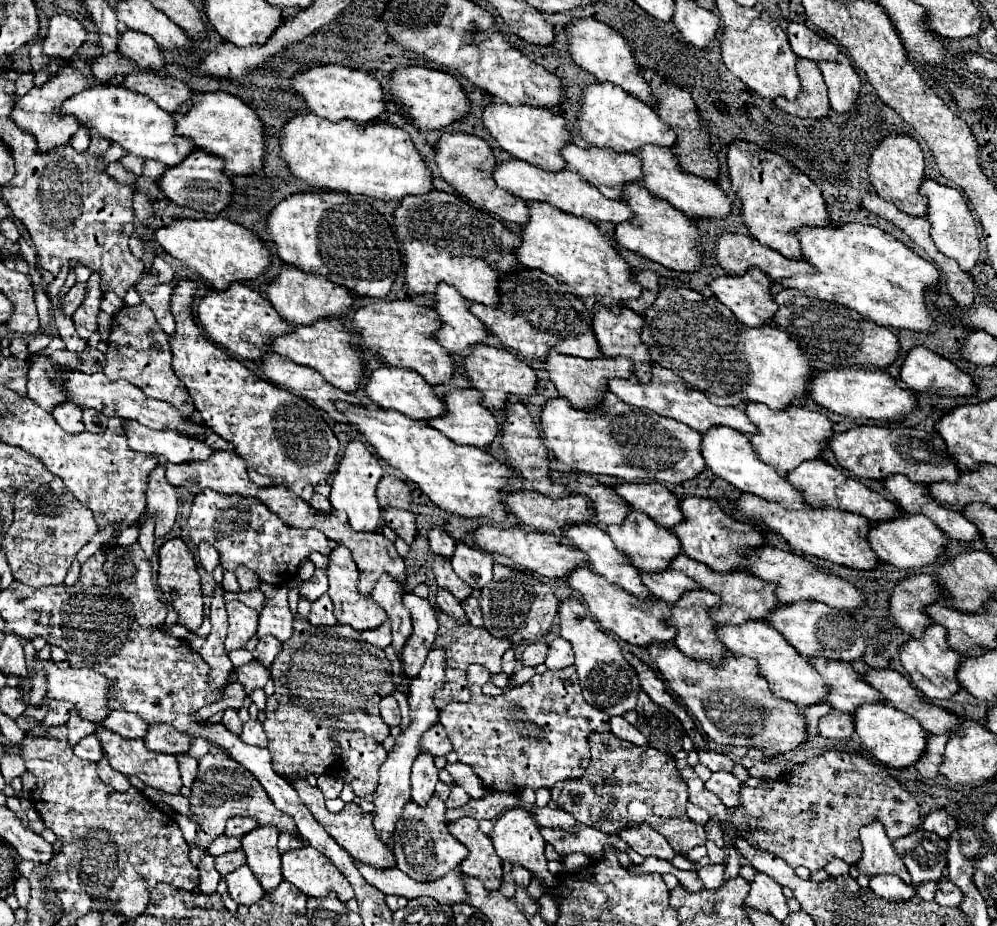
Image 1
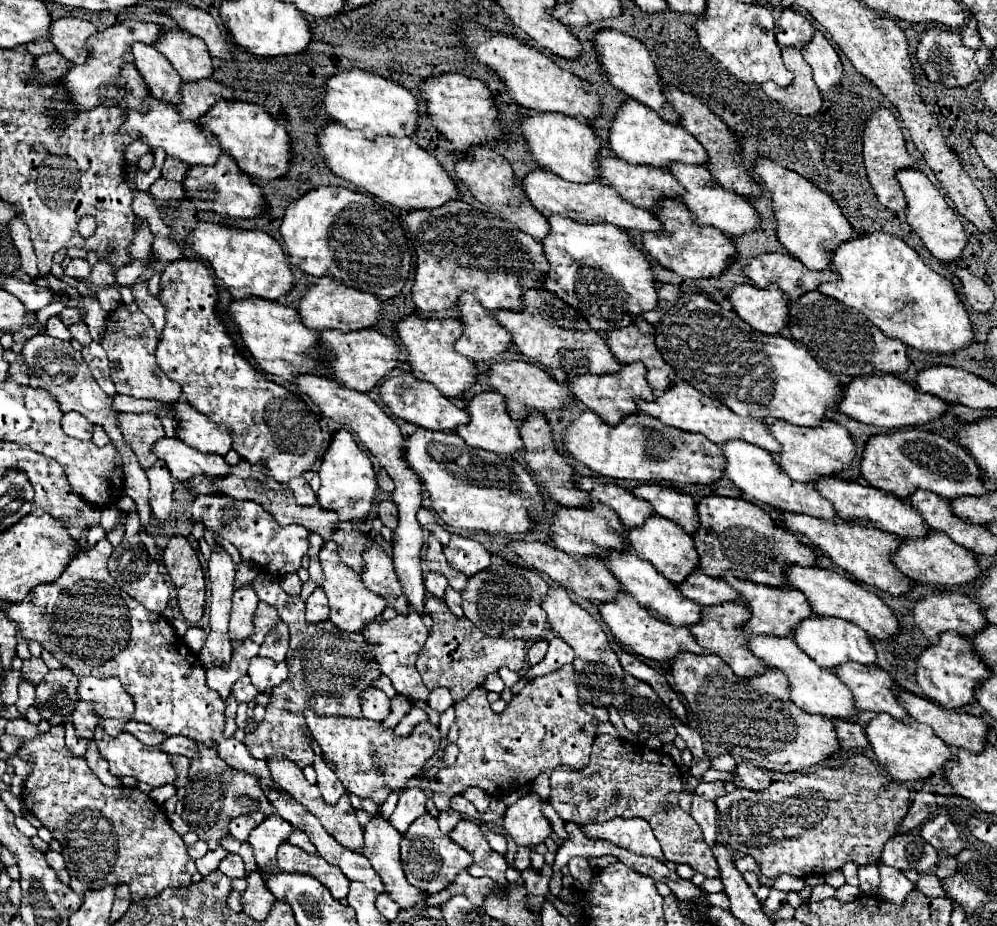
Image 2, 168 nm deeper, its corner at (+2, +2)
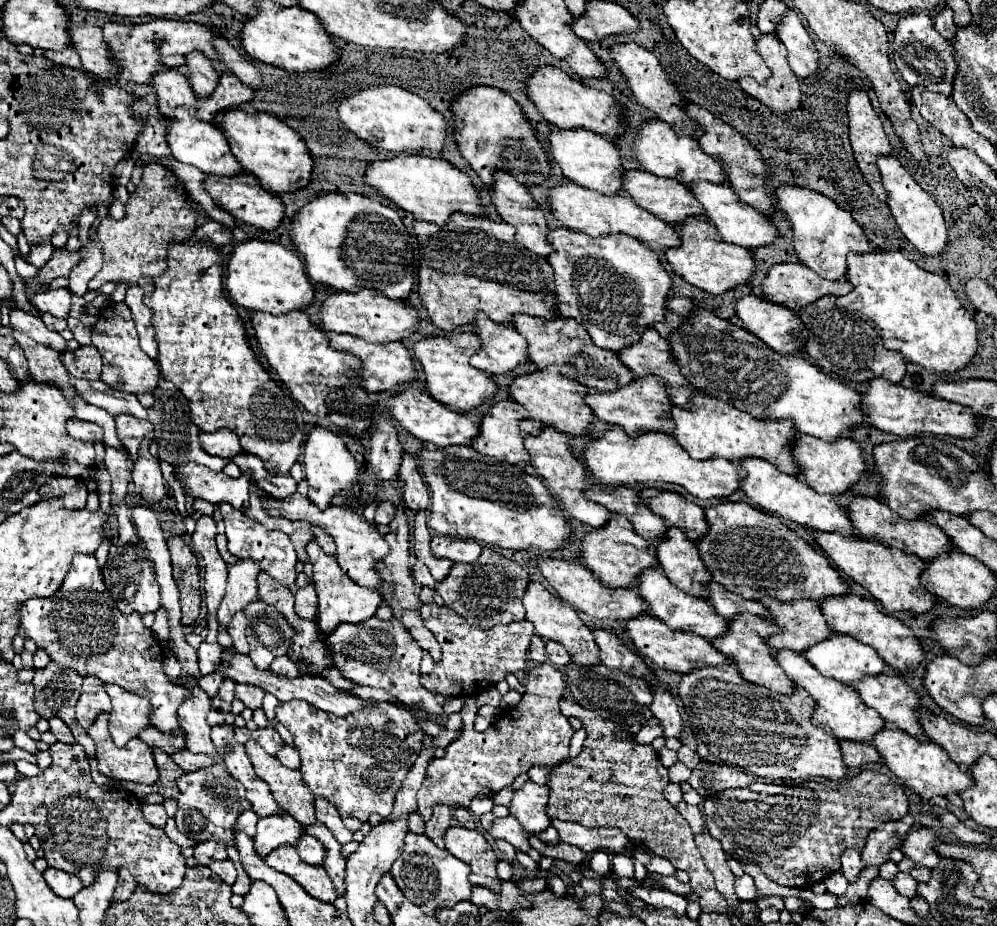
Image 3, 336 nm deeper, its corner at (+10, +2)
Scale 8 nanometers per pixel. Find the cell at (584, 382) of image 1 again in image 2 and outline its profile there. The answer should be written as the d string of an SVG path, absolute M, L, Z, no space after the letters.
M640 362L634 364L624 364L618 374L608 374L608 376L594 376L594 374L584 374L574 380L568 380L568 388L572 394L584 402L592 412L596 412L604 422L608 424L620 424L622 418L630 414L638 414L638 400L650 402L654 396L654 390L646 382L646 368Z

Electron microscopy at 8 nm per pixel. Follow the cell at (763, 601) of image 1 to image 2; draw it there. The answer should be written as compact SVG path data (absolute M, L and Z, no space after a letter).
M730 572L724 574L724 580L746 598L746 604L752 612L750 622L744 626L746 634L762 634L762 636L792 636L794 628L800 624L800 620L814 616L814 610L808 606L808 600L800 590L794 588L770 588L770 586L760 586L754 582L742 582L734 578Z

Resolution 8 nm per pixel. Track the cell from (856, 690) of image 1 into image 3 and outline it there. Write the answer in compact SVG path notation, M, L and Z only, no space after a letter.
M876 674L876 676L862 676L858 682L852 682L852 688L860 694L862 702L874 710L878 710L878 714L884 718L888 728L900 728L904 732L908 732L910 736L914 736L916 740L928 740L922 726L918 724L914 712L920 708L920 700L916 696L916 692L900 678L900 676L892 676L892 674Z

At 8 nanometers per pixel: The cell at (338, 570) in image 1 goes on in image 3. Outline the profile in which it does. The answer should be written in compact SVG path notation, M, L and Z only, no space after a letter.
M312 540L308 546L306 546L306 552L308 552L308 558L310 562L314 564L314 588L316 588L316 594L318 594L318 626L324 634L332 634L332 630L336 630L340 624L344 622L352 622L352 624L358 624L358 622L364 622L368 618L374 616L374 612L378 610L378 606L382 604L382 596L374 590L364 590L362 586L358 586L356 582L352 582L338 566L336 558L326 554L318 544L316 540Z

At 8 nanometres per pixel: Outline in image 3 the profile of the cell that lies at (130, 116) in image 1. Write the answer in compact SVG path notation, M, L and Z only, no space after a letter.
M176 108L174 118L164 118L166 120L166 138L168 138L168 146L172 150L172 156L178 162L190 164L200 168L204 174L216 174L216 176L226 176L226 174L240 174L242 166L236 162L236 158L232 156L228 142L224 136L220 136L220 130L214 130L214 124L210 122L200 122L198 118L194 118L188 110L184 108Z

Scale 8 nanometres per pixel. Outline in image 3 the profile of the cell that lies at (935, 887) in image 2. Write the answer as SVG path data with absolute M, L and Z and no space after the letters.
M898 872L896 878L894 878L894 886L896 886L896 890L898 890L902 896L914 898L914 896L916 896L916 888L918 888L918 880L914 880L910 874Z

